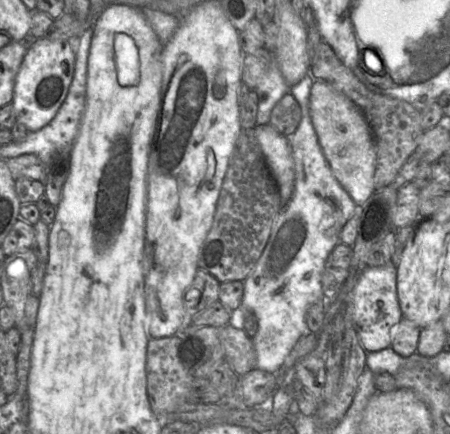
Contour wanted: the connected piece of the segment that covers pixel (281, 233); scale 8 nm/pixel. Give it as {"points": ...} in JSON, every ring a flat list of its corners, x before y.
{"points":[[272,55,270,66,255,87,251,89,258,95,258,110,256,125,268,124,273,107,286,94,291,93,300,105,302,115,296,131,288,138,295,165,295,185,290,200,283,204,271,228,266,246,255,267,243,281,242,310,250,310,258,320,258,331,252,337,256,352,255,368,277,372,282,367,286,357,307,330,305,314,308,308,317,301,326,301,322,291,321,277,326,260,335,246,340,243,339,235,347,221,355,212,356,204,348,192,341,186,333,175,331,168,323,154,313,127,309,112,309,99,314,78,308,73,300,82,290,87,284,80,278,64]]}

